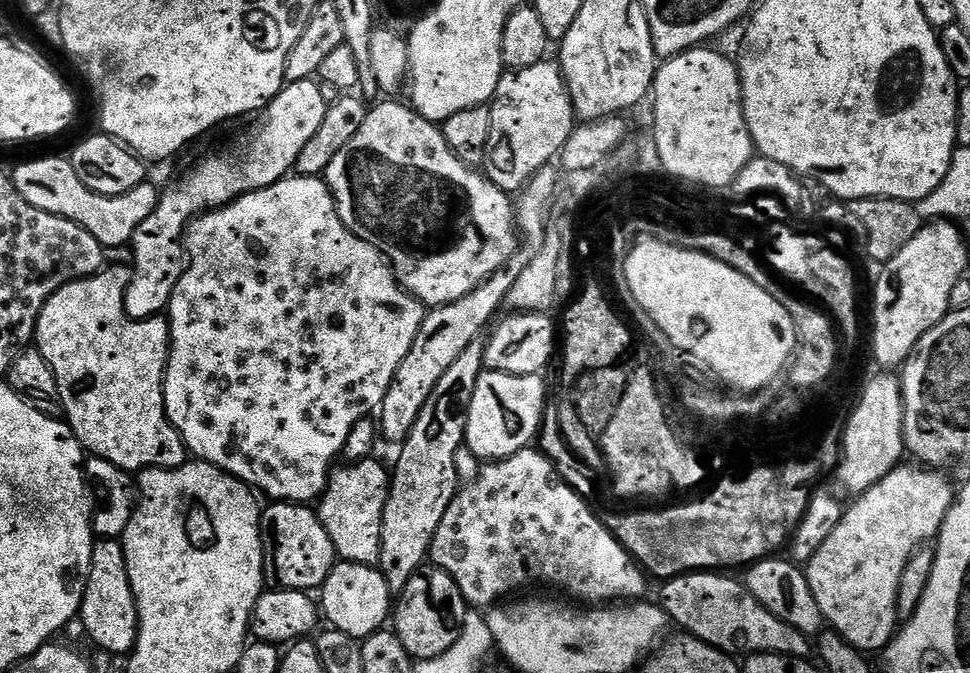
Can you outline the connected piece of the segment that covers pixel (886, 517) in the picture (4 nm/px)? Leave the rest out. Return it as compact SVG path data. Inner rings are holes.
M901 466L894 469L869 492L855 497L851 501L852 505L847 505L838 526L834 526L834 534L830 534L826 542L822 542L818 554L814 554L814 558L806 565L810 590L831 631L865 654L876 651L879 653L892 643L892 638L898 631L896 599L902 570L906 570L906 562L910 562L917 548L925 547L940 535L942 522L954 503L954 488L952 492L948 485L951 483L941 473L923 466L912 467L916 468Z

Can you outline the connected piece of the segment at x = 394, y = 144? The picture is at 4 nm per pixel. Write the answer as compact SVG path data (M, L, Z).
M377 103L375 105L377 108L373 107L369 111L366 122L362 122L358 134L354 134L354 138L350 138L350 143L337 154L334 162L330 162L326 173L328 187L332 190L332 196L336 200L336 209L344 225L358 238L370 241L380 251L406 292L412 293L425 306L449 304L470 294L470 290L474 290L482 282L489 280L498 269L505 268L516 255L522 240L518 235L514 200L509 193L504 192L497 184L488 179L483 171L473 170L467 164L463 164L450 150L443 131L437 125L419 116L407 103L384 103L388 104Z

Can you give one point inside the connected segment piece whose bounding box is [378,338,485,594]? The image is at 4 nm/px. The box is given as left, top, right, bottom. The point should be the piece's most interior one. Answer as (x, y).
(427, 478)

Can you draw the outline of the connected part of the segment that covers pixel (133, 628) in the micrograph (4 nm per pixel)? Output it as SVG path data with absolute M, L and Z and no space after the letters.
M100 538L93 543L90 574L78 620L84 623L84 632L96 643L95 647L112 653L113 657L127 657L135 646L140 619L134 590L130 586L130 574L126 574L124 546L119 539Z

